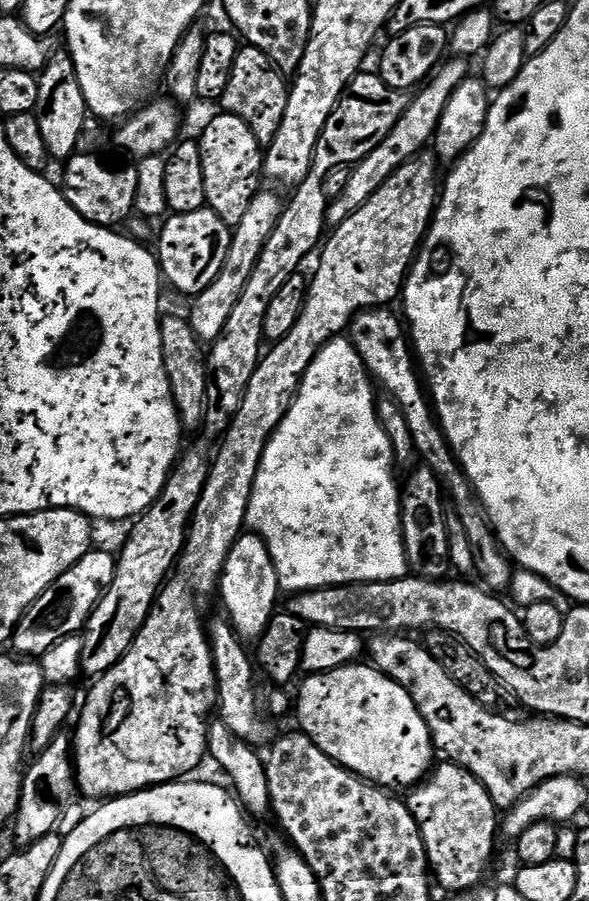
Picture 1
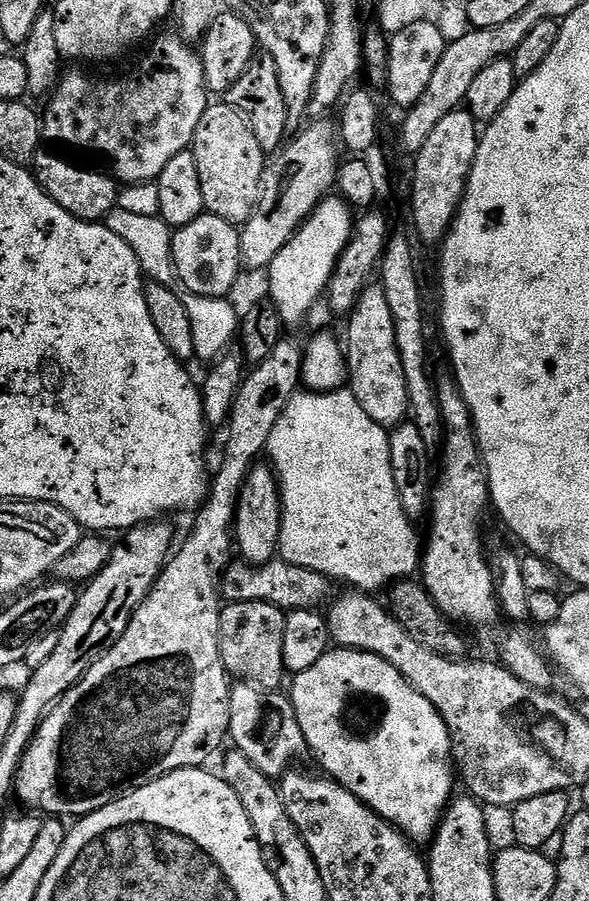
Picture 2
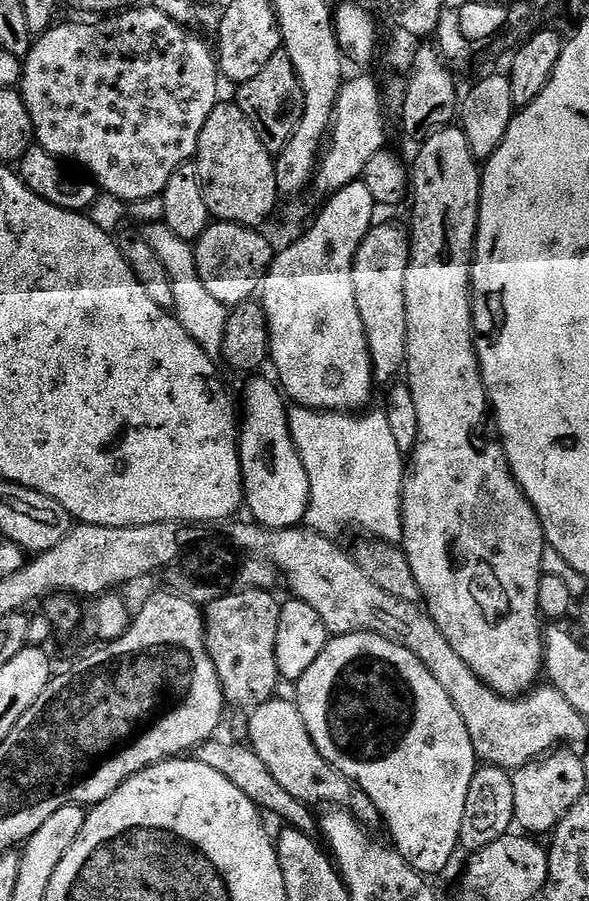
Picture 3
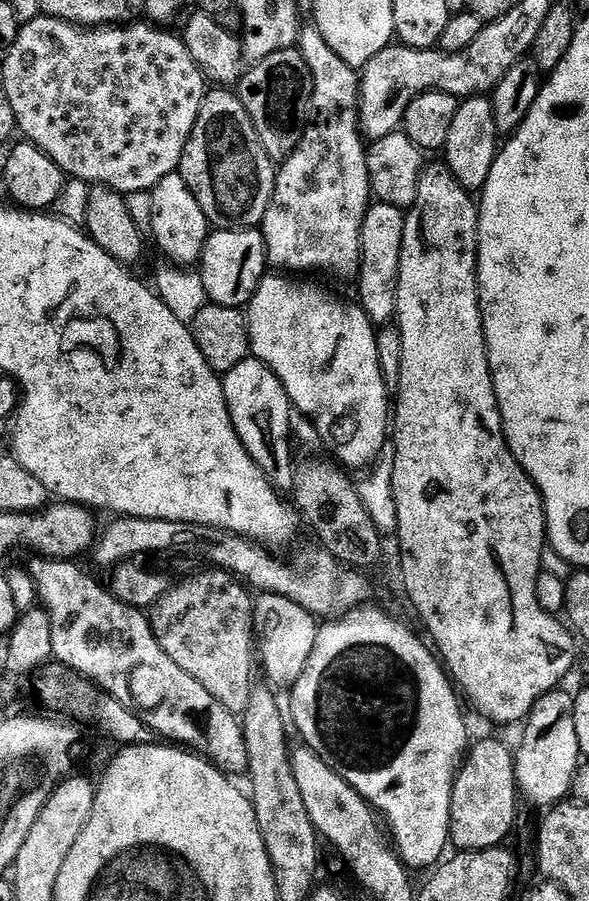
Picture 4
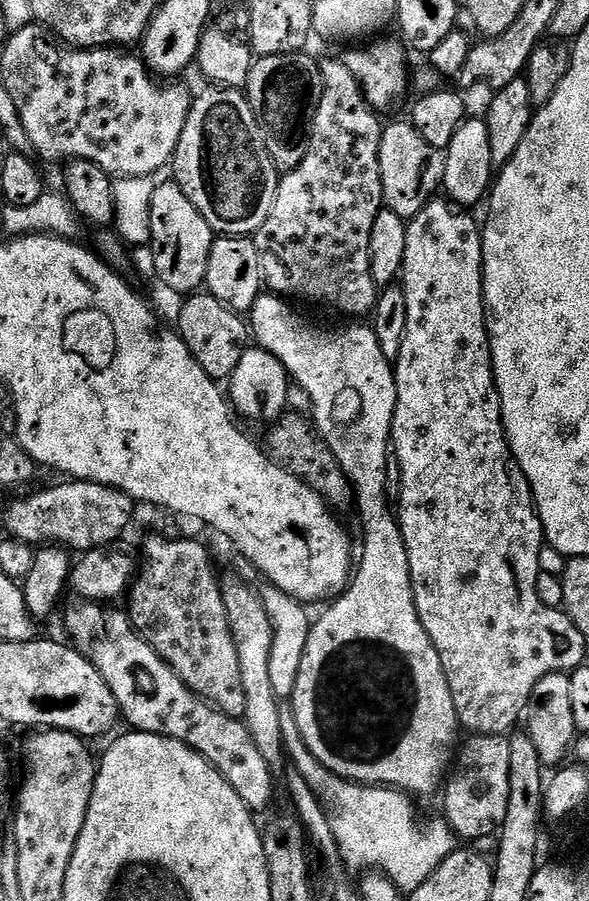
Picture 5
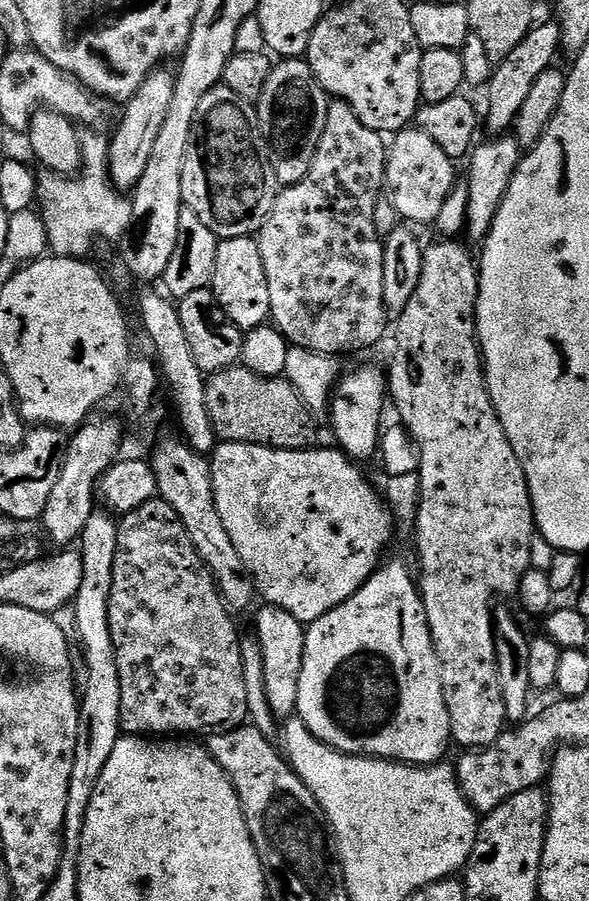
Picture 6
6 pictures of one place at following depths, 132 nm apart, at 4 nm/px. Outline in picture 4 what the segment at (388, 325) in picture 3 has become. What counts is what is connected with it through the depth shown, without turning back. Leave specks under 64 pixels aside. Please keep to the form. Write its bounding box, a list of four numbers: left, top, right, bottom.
[358,203,405,326]

